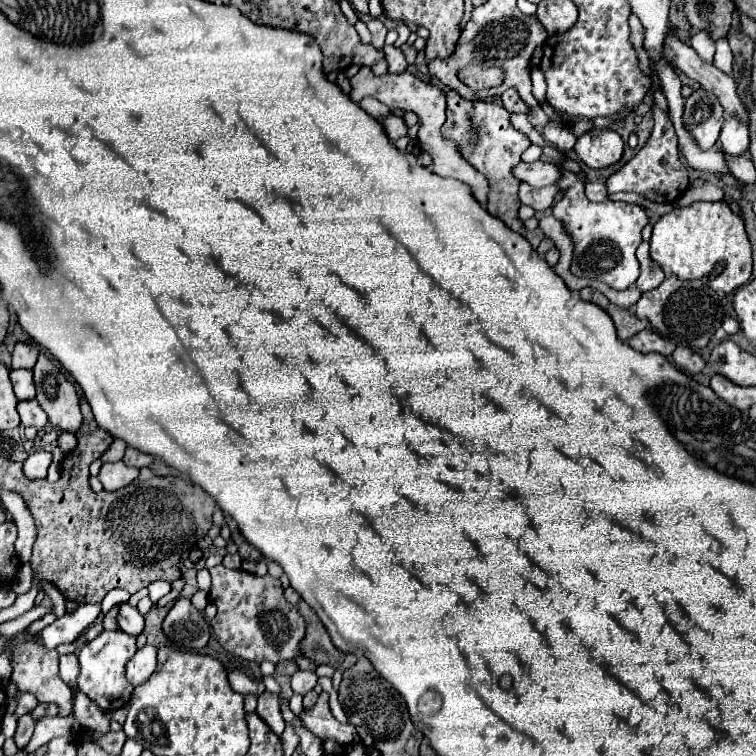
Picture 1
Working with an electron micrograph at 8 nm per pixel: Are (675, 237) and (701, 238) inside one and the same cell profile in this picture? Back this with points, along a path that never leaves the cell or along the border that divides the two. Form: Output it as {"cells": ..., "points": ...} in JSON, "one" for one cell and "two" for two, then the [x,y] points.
{"cells":"one","points":[[688,236]]}

